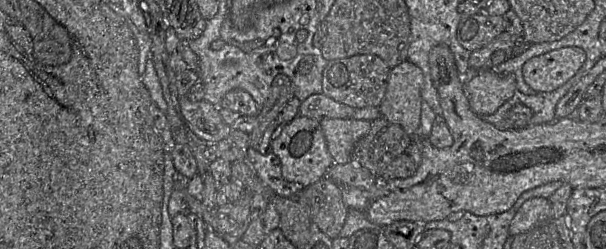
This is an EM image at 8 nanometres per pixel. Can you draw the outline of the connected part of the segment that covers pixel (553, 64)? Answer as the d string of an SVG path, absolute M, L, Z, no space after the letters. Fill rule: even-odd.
M562 47L527 60L522 74L526 83L537 93L550 92L572 78L585 60L586 52L581 47Z

